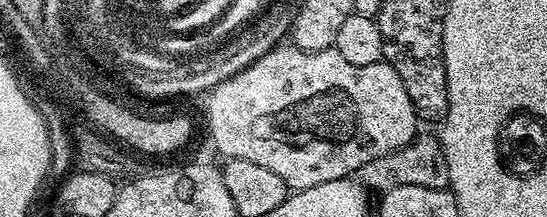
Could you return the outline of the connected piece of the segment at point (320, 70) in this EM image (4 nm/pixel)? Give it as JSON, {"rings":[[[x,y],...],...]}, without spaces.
{"rings":[[[280,44],[275,49],[266,52],[260,59],[254,60],[236,75],[222,80],[221,83],[207,91],[206,98],[208,98],[208,130],[212,133],[213,144],[224,153],[223,157],[251,160],[254,164],[262,164],[262,168],[270,168],[270,172],[282,176],[282,180],[292,192],[314,188],[314,184],[326,184],[326,180],[338,180],[355,175],[356,170],[369,163],[374,157],[384,156],[386,153],[394,152],[410,144],[418,134],[416,131],[418,119],[414,112],[414,104],[410,104],[410,96],[406,96],[406,88],[402,85],[402,80],[398,80],[398,72],[394,72],[394,68],[390,68],[390,64],[383,60],[361,66],[349,64],[342,56],[342,52],[334,48],[300,50],[291,44]]]}

